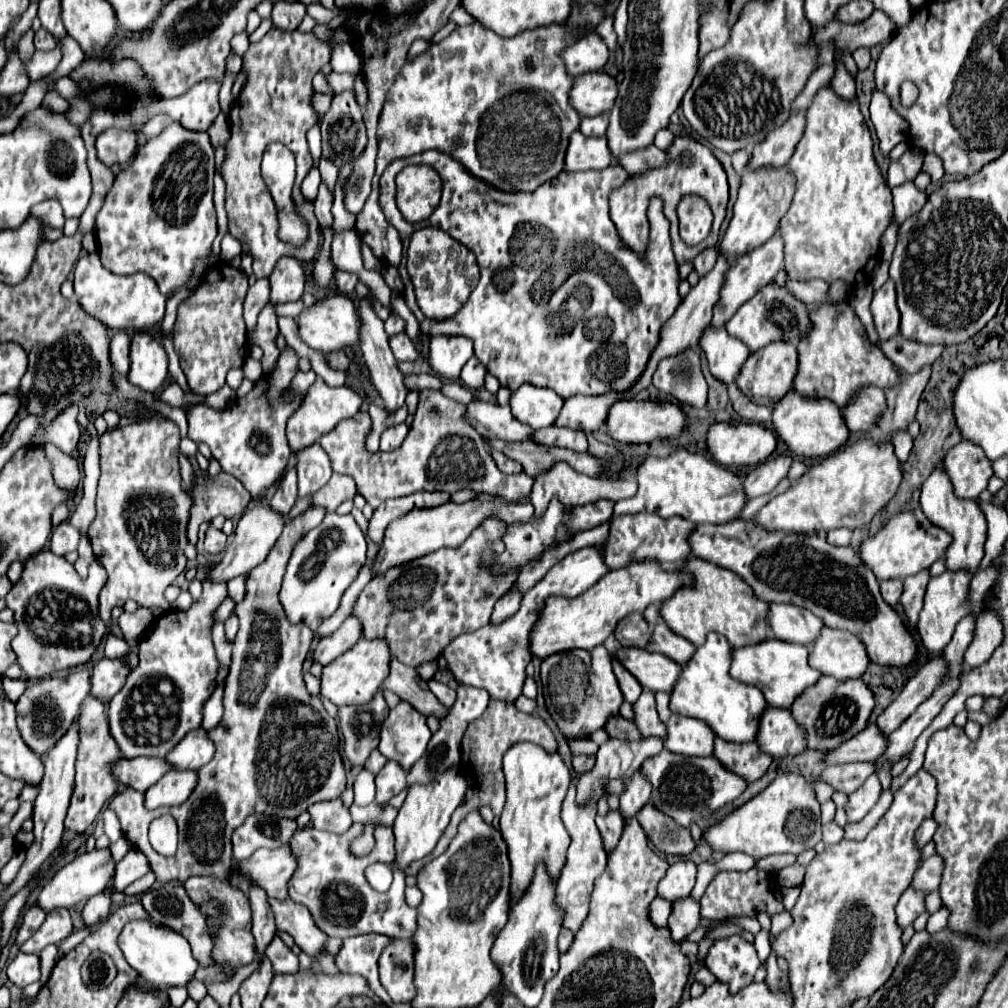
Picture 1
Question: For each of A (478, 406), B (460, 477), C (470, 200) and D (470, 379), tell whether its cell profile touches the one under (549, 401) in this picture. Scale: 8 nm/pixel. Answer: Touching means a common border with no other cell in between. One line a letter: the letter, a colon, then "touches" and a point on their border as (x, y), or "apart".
A: touches (518, 419)
B: apart
C: touches (540, 386)
D: apart

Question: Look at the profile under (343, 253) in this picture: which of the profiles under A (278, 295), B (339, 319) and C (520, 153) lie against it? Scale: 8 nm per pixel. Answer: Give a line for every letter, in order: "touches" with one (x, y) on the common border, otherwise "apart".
A: apart
B: apart
C: touches (358, 235)

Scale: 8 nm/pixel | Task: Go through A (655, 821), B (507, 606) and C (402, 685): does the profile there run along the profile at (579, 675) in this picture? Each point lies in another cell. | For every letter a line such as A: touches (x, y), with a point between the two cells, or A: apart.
A: apart
B: apart
C: apart

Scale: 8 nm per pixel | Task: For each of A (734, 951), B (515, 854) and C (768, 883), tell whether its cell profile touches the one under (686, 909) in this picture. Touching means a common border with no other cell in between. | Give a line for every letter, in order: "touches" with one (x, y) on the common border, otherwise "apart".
A: apart
B: apart
C: touches (700, 909)

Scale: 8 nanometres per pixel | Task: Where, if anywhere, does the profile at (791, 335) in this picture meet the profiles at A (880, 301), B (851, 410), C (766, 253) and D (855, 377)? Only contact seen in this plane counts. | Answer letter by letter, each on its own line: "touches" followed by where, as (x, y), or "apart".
A: apart
B: apart
C: touches (746, 300)
D: touches (807, 330)

